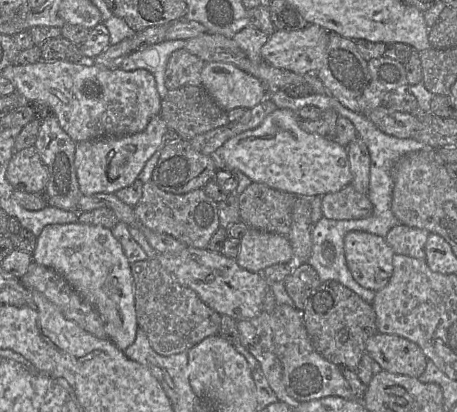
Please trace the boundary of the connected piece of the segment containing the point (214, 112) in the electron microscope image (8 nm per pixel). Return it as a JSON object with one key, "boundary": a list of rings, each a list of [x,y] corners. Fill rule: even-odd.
{"boundary":[[[184,86],[168,90],[161,100],[161,118],[168,129],[175,131],[183,140],[204,134],[229,123],[227,111],[223,110],[202,86]]]}

